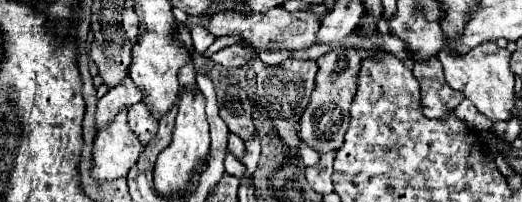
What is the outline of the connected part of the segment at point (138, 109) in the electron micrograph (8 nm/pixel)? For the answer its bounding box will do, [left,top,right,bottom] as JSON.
[129,103,157,143]

